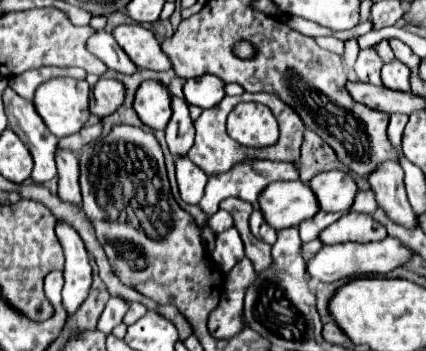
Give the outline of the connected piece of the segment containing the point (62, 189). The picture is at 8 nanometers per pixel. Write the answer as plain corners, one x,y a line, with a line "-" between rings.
57,152
57,176
59,188
57,196
63,202
81,208
81,192
79,192
79,162
71,152

